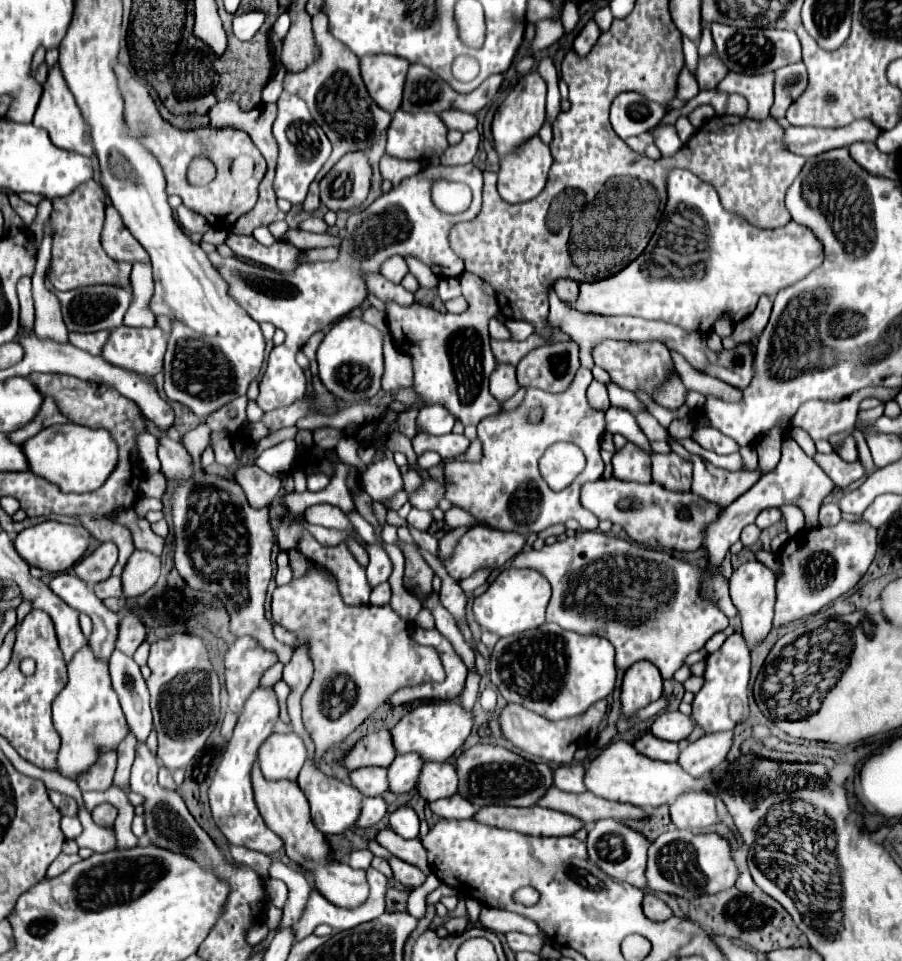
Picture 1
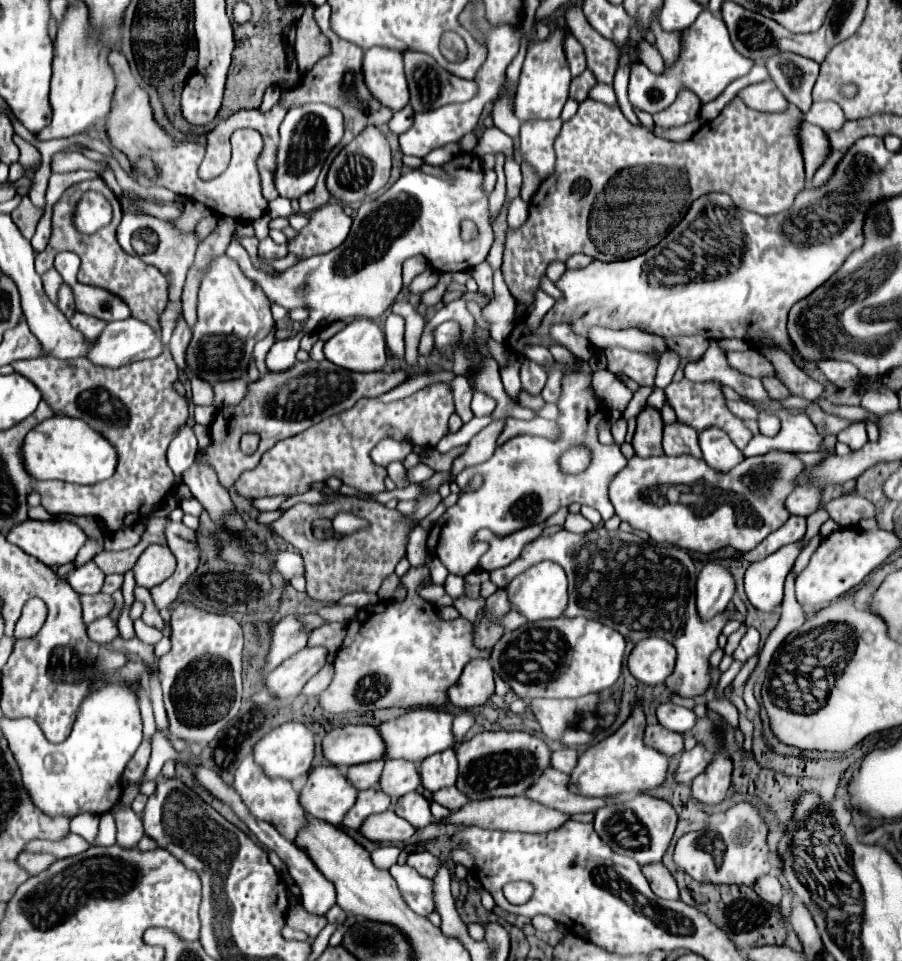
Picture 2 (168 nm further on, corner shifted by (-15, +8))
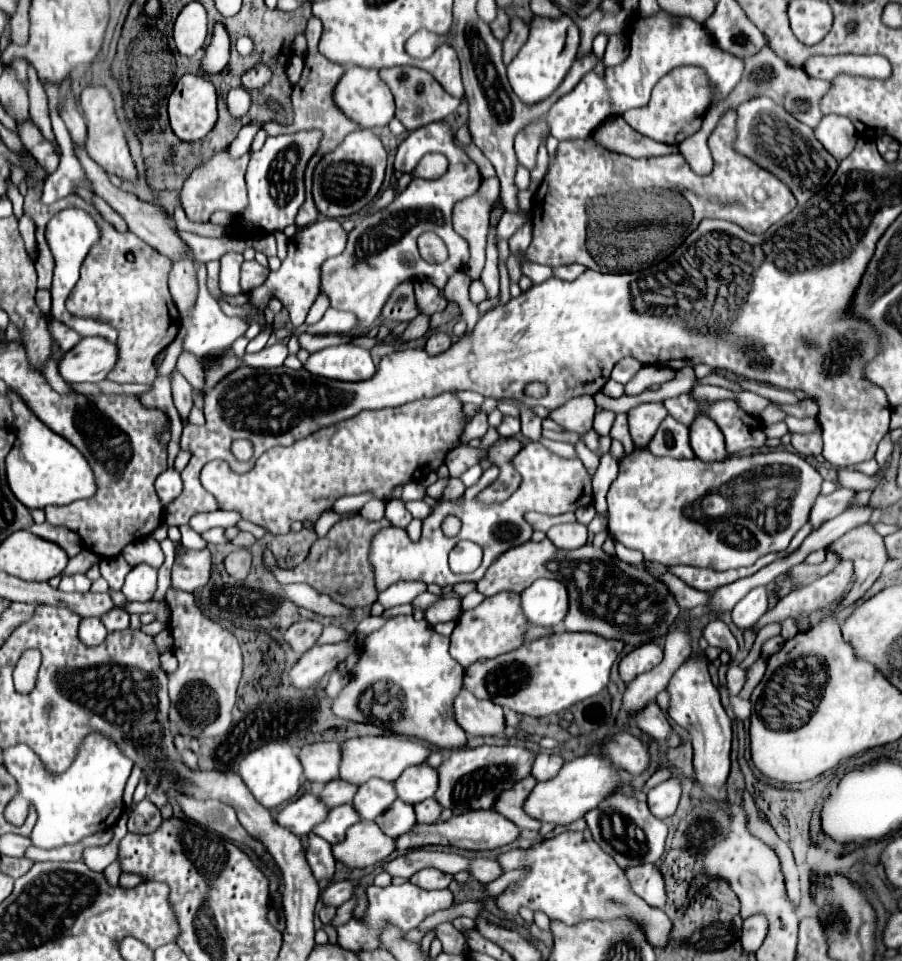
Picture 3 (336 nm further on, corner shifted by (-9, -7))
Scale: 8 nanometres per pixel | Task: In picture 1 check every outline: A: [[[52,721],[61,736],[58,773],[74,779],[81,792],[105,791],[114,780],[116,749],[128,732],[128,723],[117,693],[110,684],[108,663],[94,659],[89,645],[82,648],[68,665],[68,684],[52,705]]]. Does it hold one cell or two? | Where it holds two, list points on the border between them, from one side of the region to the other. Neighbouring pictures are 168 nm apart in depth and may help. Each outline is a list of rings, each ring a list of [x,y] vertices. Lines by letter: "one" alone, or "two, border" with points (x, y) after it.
A: two, border (115, 750), (112, 748), (102, 752), (75, 779)

